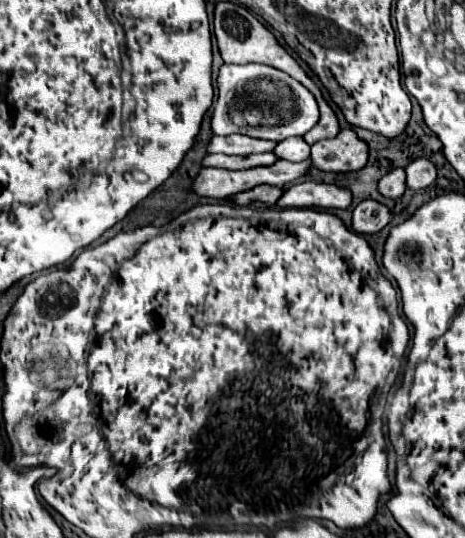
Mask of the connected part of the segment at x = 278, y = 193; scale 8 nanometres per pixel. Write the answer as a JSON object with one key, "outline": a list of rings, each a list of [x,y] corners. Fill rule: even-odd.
{"outline":[[[263,184],[263,186],[257,186],[253,190],[247,190],[247,192],[231,196],[231,202],[239,204],[239,206],[247,206],[249,202],[261,202],[265,206],[275,206],[281,196],[283,196],[283,188]]]}

